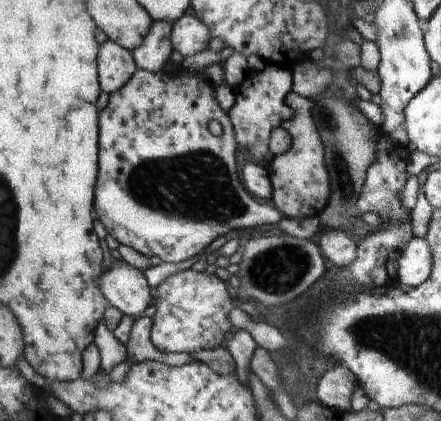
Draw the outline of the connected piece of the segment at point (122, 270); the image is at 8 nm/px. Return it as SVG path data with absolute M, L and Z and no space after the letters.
M123 260L115 261L103 275L102 293L109 305L136 320L153 303L143 272Z

